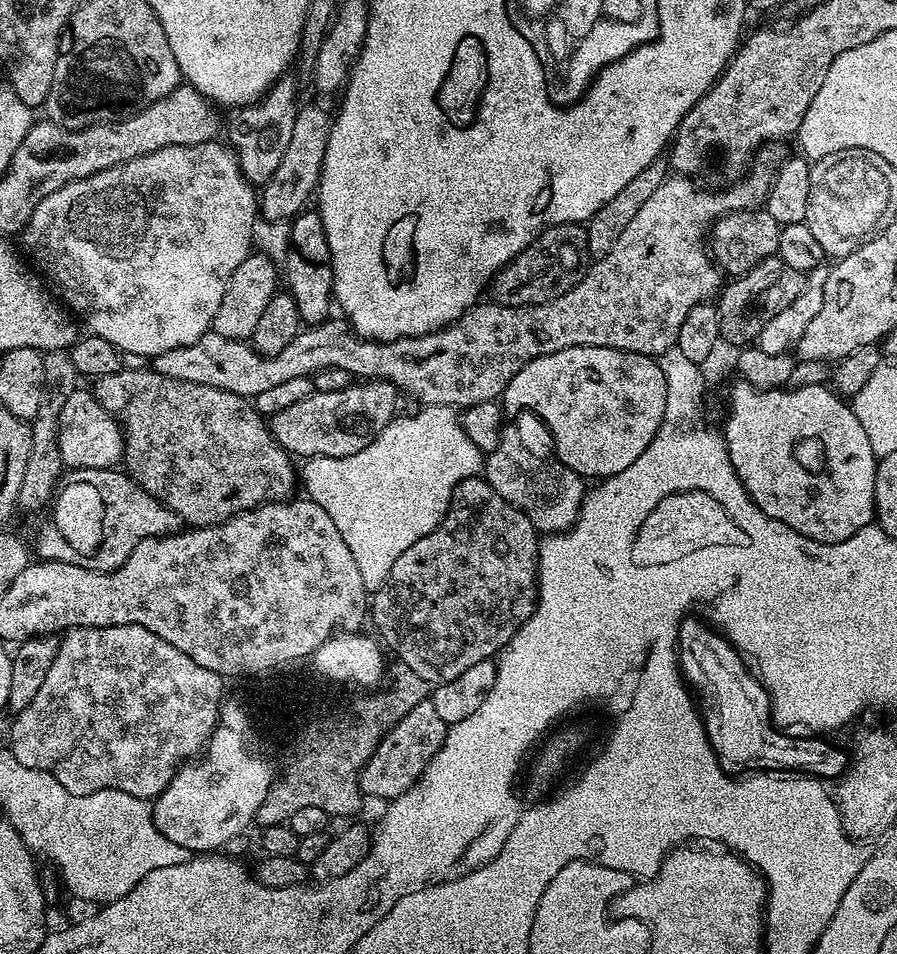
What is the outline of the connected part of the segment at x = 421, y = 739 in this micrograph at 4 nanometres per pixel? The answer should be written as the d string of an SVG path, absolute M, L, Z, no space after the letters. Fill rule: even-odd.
M431 698L418 702L396 725L384 733L373 756L364 764L360 774L360 790L363 795L391 802L403 792L409 792L434 758L434 754L438 754L448 730L449 725L444 724L434 711Z

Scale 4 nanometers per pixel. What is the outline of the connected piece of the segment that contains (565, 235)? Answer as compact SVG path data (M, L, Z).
M583 223L579 224L555 224L552 228L546 228L536 239L531 240L515 258L500 269L490 281L491 299L502 306L521 308L531 304L545 304L554 298L562 298L562 294L569 292L580 281L589 267L588 255L588 229Z

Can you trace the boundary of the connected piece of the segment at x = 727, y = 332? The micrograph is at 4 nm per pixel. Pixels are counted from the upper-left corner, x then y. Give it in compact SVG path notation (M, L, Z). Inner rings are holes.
M779 255L767 257L758 262L753 269L743 276L735 277L730 283L723 285L718 296L720 309L720 334L725 341L735 346L748 346L755 341L756 336L778 314L778 310L786 310L790 302L802 291L805 273L794 270L794 266L786 266Z

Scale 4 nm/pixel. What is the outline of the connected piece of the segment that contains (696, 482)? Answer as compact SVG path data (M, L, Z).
M682 416L682 422L660 423L656 437L646 446L646 450L631 466L626 466L622 474L614 474L601 479L591 489L598 494L598 506L606 512L624 512L624 500L656 500L659 504L667 496L676 492L708 492L718 501L737 524L760 522L763 510L750 498L746 486L738 478L730 462L728 443L723 435L712 428L703 428L698 418Z

